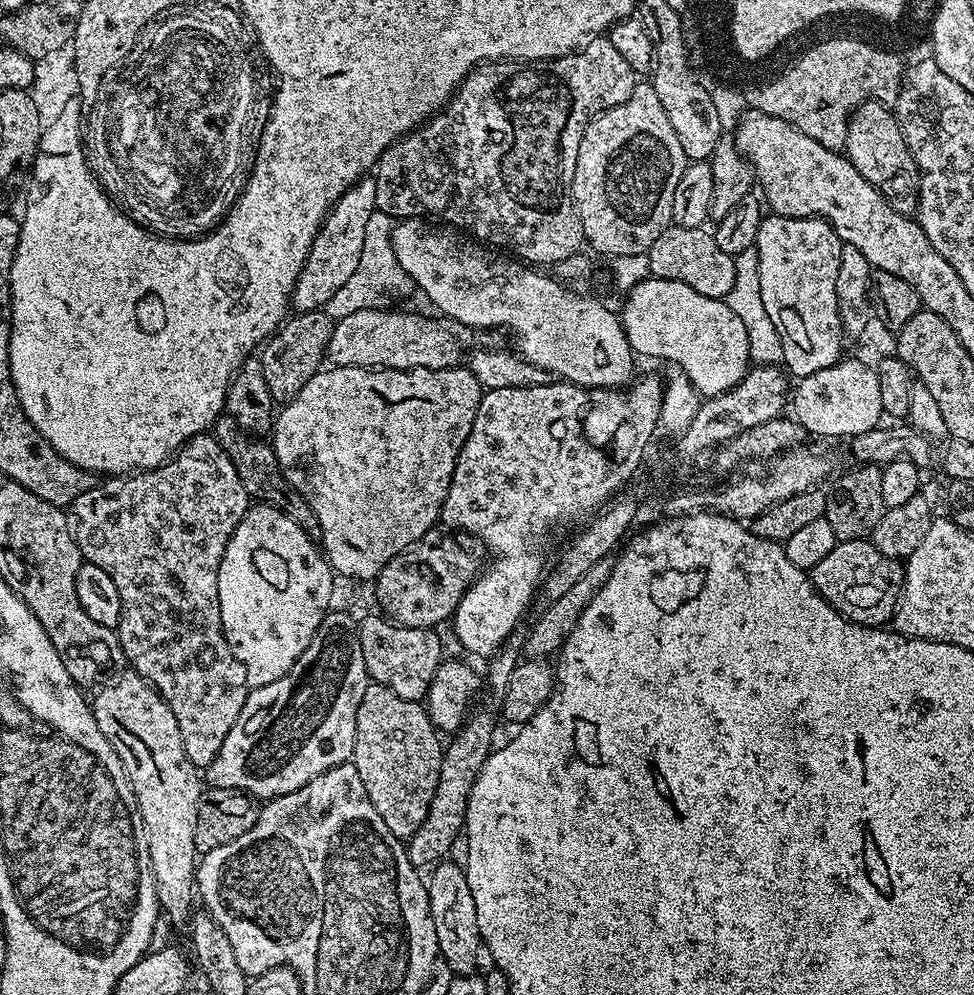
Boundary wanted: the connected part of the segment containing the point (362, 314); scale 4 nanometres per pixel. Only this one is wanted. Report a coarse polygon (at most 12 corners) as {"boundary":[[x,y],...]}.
{"boundary":[[363,308],[335,321],[337,368],[454,368],[447,318]]}

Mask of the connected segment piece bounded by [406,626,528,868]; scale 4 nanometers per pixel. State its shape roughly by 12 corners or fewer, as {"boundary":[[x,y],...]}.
{"boundary":[[528,633],[487,659],[479,701],[445,747],[422,826],[406,844],[429,867],[463,833],[470,790],[493,749],[506,685]]}

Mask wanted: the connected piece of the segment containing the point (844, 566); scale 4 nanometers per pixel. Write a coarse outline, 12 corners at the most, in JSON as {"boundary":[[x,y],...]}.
{"boundary":[[871,539],[842,540],[810,570],[847,620],[896,612],[904,564]]}

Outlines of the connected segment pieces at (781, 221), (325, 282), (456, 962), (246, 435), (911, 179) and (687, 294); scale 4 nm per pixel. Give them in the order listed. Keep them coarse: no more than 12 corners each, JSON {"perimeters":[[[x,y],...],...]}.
{"perimeters":[[[825,220],[760,221],[760,296],[796,378],[832,367],[845,245]],[[375,179],[338,198],[298,274],[291,307],[315,312],[362,258]],[[464,868],[426,883],[438,950],[453,974],[477,971],[482,941]],[[222,414],[210,429],[253,501],[280,508],[311,540],[322,526],[267,439]],[[865,100],[843,151],[903,216],[916,212],[920,171],[896,113]],[[649,276],[620,319],[637,356],[668,360],[703,397],[750,366],[725,299]]]}

